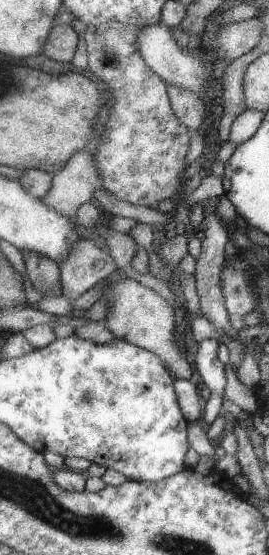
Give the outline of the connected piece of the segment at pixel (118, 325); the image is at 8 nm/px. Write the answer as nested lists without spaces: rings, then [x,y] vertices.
[[[129,278],[112,284],[102,297],[106,297],[106,295],[111,300],[111,306],[107,317],[100,321],[102,325],[116,337],[157,353],[165,361],[176,379],[192,379],[194,371],[176,345],[174,309],[168,305],[168,301],[162,295],[158,295],[152,288],[144,287]]]

